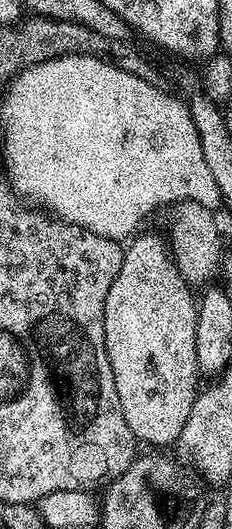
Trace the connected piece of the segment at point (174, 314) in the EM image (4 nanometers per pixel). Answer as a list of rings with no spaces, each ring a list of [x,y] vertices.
[[[142,234],[132,237],[126,243],[121,260],[121,272],[117,272],[113,280],[113,288],[109,288],[109,296],[105,296],[105,344],[109,364],[113,368],[113,380],[117,384],[117,396],[121,400],[121,412],[125,416],[125,424],[129,424],[129,428],[140,443],[148,442],[151,445],[148,447],[151,448],[167,448],[163,446],[169,445],[170,442],[171,445],[178,443],[181,428],[185,428],[185,420],[189,420],[189,408],[193,408],[196,393],[201,386],[201,375],[197,364],[197,298],[196,295],[191,295],[192,287],[181,276],[175,259],[171,256],[170,245],[155,234]]]

